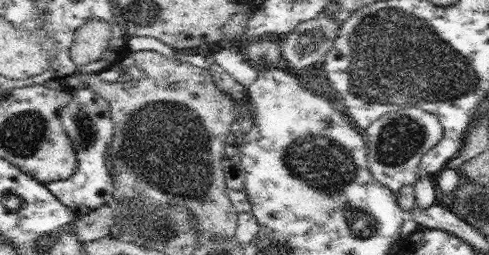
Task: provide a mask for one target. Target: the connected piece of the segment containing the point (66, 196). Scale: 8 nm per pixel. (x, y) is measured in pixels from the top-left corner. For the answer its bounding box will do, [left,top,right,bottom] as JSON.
[45,86,114,215]

